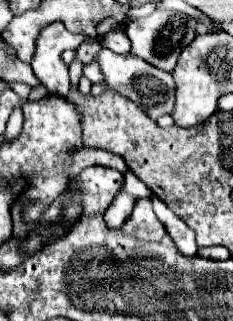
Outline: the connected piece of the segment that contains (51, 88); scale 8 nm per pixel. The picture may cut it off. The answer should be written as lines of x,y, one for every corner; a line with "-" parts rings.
60,22
48,24
36,44
36,56
32,60
32,70
48,92
56,96
68,96
70,78
68,66
62,66
62,52
68,48
78,48
82,42
92,40
84,34
72,34

